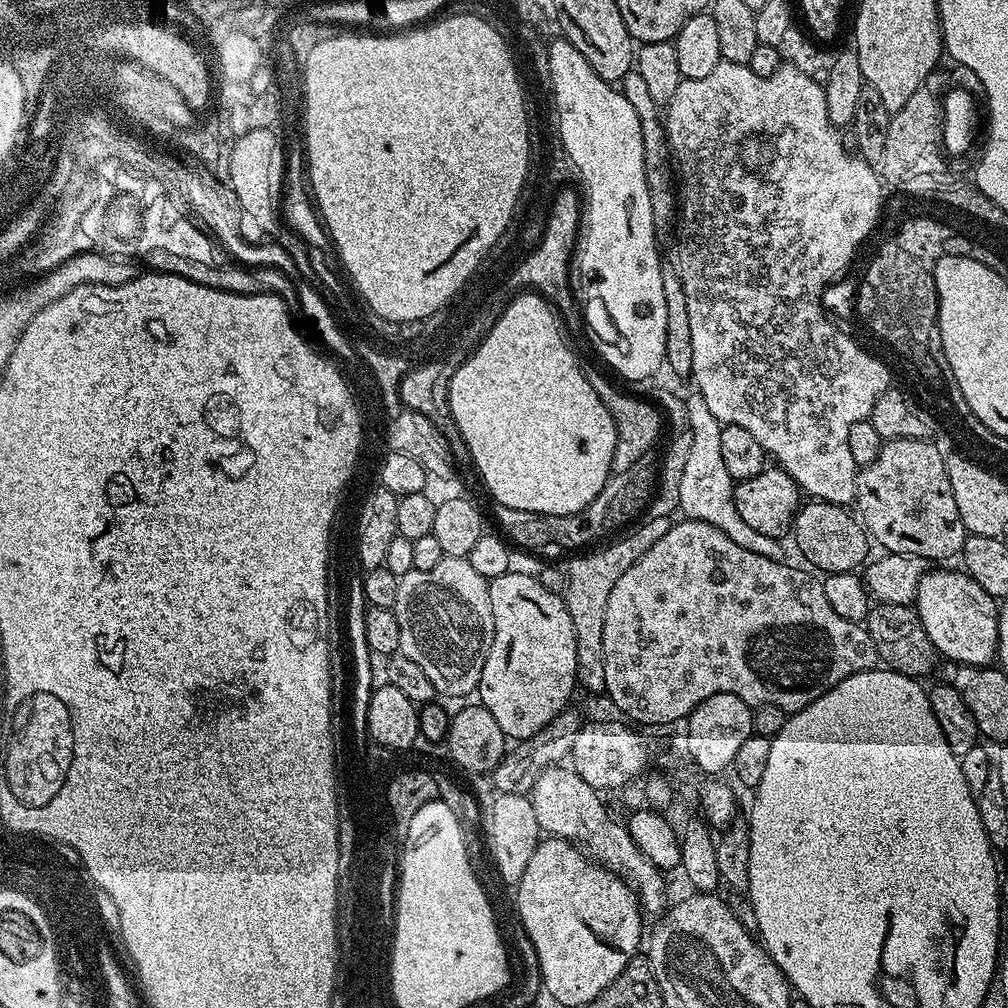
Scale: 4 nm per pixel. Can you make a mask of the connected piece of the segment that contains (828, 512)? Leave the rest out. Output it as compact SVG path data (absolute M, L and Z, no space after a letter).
M817 500L808 503L797 509L792 527L792 535L808 566L829 575L857 571L867 561L868 550L872 547L863 523L843 505Z

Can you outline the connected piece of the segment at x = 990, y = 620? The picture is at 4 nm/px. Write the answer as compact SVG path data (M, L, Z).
M930 570L918 582L914 607L937 653L953 664L988 666L996 660L1000 610L997 597L986 594L967 572Z

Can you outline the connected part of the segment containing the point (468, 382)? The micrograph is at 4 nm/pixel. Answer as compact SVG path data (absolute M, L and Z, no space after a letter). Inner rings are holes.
M521 294L517 297L519 304L511 305L501 311L493 326L490 338L486 338L475 349L474 352L452 373L450 382L450 410L458 430L468 447L468 455L471 463L476 463L476 468L480 471L480 476L484 479L484 484L488 487L488 492L493 496L493 501L502 506L510 506L514 510L530 510L538 514L554 514L555 516L573 516L580 512L594 498L598 498L600 491L604 489L605 484L609 483L613 473L612 459L614 458L614 446L616 445L616 427L614 418L610 410L598 398L594 386L590 386L585 369L580 369L580 364L576 361L574 353L568 349L568 344L564 341L561 321L554 311L552 304L540 294Z

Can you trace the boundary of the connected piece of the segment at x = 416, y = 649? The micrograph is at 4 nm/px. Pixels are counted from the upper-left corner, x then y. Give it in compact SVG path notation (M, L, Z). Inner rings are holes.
M445 556L434 570L413 568L398 582L395 614L402 630L399 655L422 666L434 690L443 696L468 696L477 691L482 666L494 642L488 579L463 556Z

